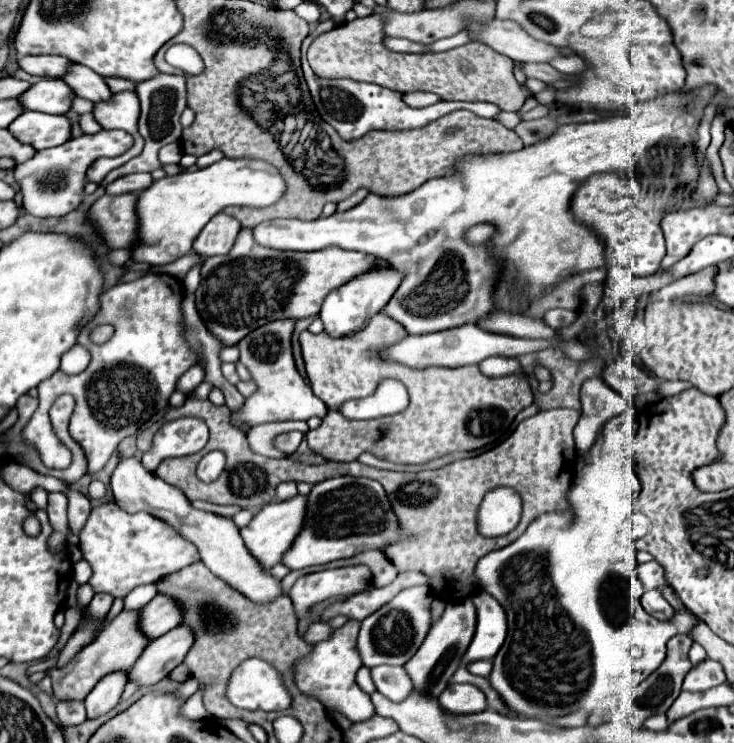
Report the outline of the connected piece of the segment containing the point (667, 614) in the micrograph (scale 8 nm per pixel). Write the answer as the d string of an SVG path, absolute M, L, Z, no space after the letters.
M651 590L651 592L645 592L643 594L643 598L641 598L641 604L643 604L643 608L651 614L651 616L655 616L655 618L663 618L663 620L667 620L667 618L671 618L673 614L675 614L675 610L671 608L671 604L661 596L661 592L657 592L657 590Z

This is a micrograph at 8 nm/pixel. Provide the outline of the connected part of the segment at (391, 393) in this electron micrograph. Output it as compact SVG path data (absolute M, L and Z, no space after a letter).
M381 380L375 394L361 400L349 400L341 404L341 414L345 418L381 418L387 414L397 414L409 406L407 388L397 380Z

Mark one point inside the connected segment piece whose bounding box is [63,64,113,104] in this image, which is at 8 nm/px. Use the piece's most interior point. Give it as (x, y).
(86, 84)

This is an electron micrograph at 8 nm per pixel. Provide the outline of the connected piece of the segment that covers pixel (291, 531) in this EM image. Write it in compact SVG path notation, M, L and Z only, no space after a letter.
M293 496L291 500L283 502L269 502L263 506L251 520L249 526L241 528L241 536L249 552L261 562L265 570L271 570L275 564L281 562L281 556L293 546L293 540L297 538L297 532L301 532L301 524L305 524L305 514L307 514L307 496Z

